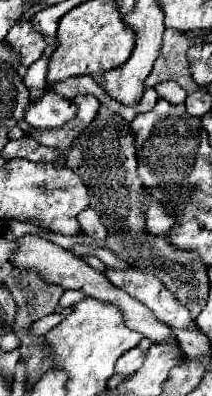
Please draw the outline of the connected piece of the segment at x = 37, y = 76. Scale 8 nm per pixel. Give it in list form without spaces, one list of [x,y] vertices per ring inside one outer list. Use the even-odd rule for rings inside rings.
[[[45,36],[44,39],[47,48],[43,56],[41,56],[35,64],[31,64],[31,66],[27,68],[27,74],[23,76],[23,82],[25,82],[25,86],[29,88],[29,94],[31,94],[31,96],[39,96],[39,92],[45,92],[45,88],[47,88],[45,72],[47,72],[48,61],[53,51],[59,45],[56,38],[52,39]]]

